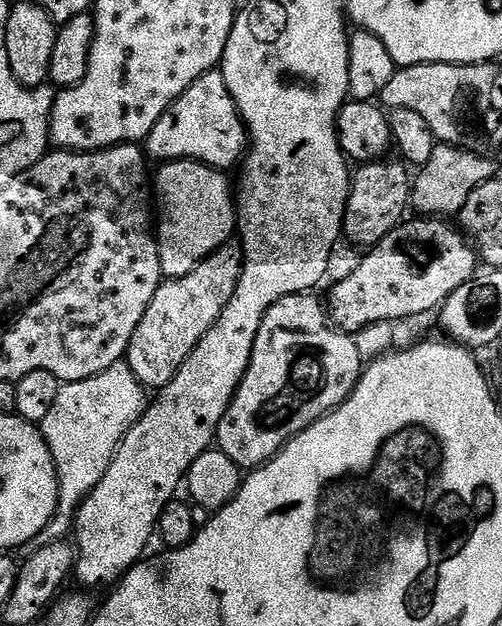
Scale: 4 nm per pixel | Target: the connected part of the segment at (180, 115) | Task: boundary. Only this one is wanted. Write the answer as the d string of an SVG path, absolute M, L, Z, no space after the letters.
M213 71L198 78L154 123L146 139L146 153L156 163L198 161L212 169L229 171L243 162L249 145L248 130L226 87L226 79L219 71Z

